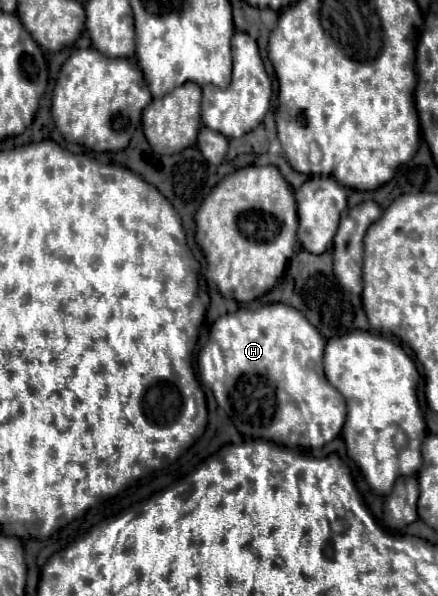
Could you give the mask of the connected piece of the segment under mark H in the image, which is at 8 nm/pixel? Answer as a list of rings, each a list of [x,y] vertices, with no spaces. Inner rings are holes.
[[[284,303],[264,305],[260,309],[238,309],[236,313],[222,315],[214,325],[212,324],[209,337],[212,339],[202,350],[205,352],[200,353],[198,367],[201,381],[211,387],[213,395],[218,387],[216,381],[226,378],[226,373],[228,373],[226,401],[228,401],[228,393],[234,389],[240,377],[260,375],[262,379],[268,381],[268,385],[274,387],[276,413],[270,425],[262,429],[262,437],[258,439],[268,439],[284,447],[322,447],[340,435],[344,419],[346,419],[346,403],[344,403],[344,397],[328,383],[324,373],[320,373],[322,371],[320,361],[324,353],[322,335],[318,333],[314,325],[310,325],[310,321],[298,309],[288,307]]]

